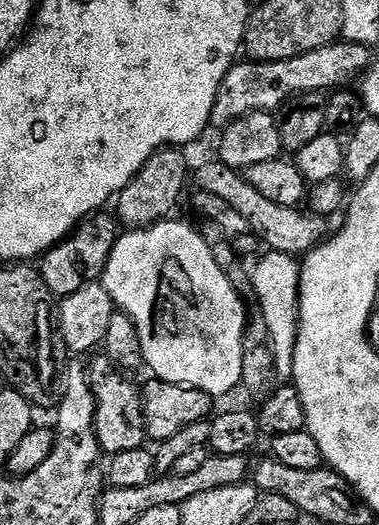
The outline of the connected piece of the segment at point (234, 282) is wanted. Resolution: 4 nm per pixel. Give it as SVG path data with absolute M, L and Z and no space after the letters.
M217 242L212 248L212 256L215 257L215 264L222 268L223 274L227 276L231 282L231 286L235 288L239 296L249 304L246 307L246 323L243 338L243 376L241 377L242 389L251 394L256 400L265 400L271 396L276 390L279 379L276 372L275 345L271 333L267 327L267 323L263 316L262 306L257 300L257 294L254 290L253 278L250 269L246 268L246 262L242 255L231 242Z

